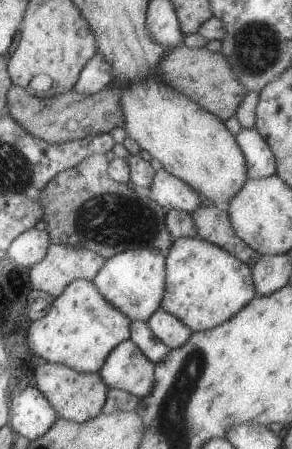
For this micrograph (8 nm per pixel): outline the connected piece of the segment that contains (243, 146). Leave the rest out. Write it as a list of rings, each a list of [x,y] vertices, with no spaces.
[[[243,128],[236,136],[236,141],[248,166],[248,179],[267,178],[276,174],[274,152],[256,128]]]

